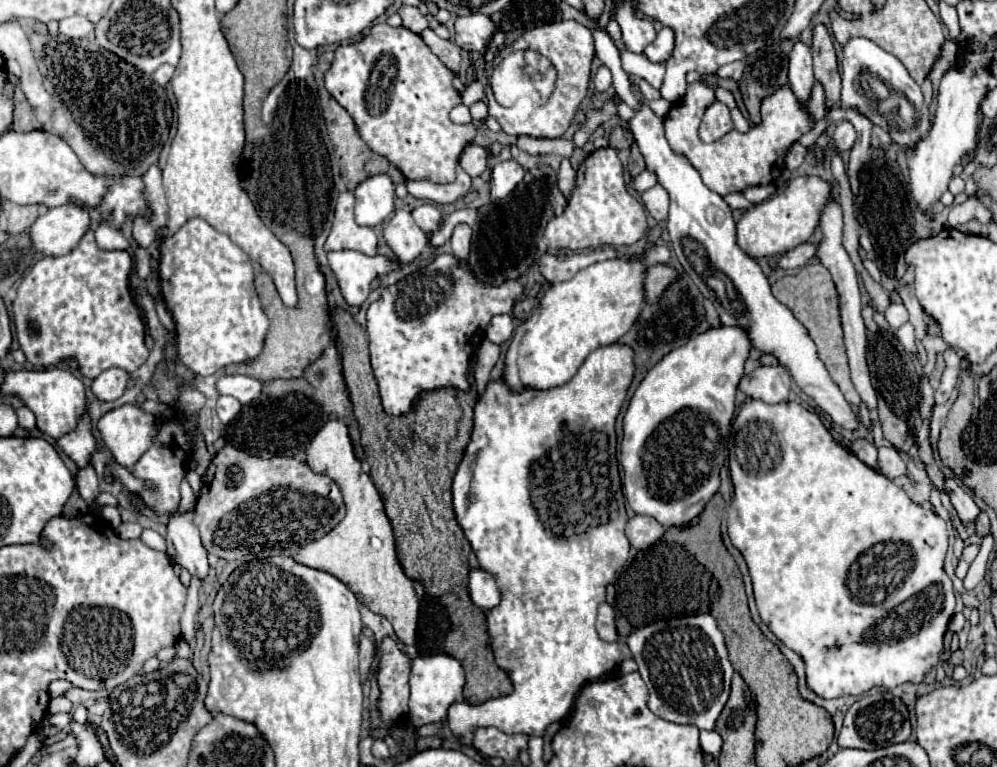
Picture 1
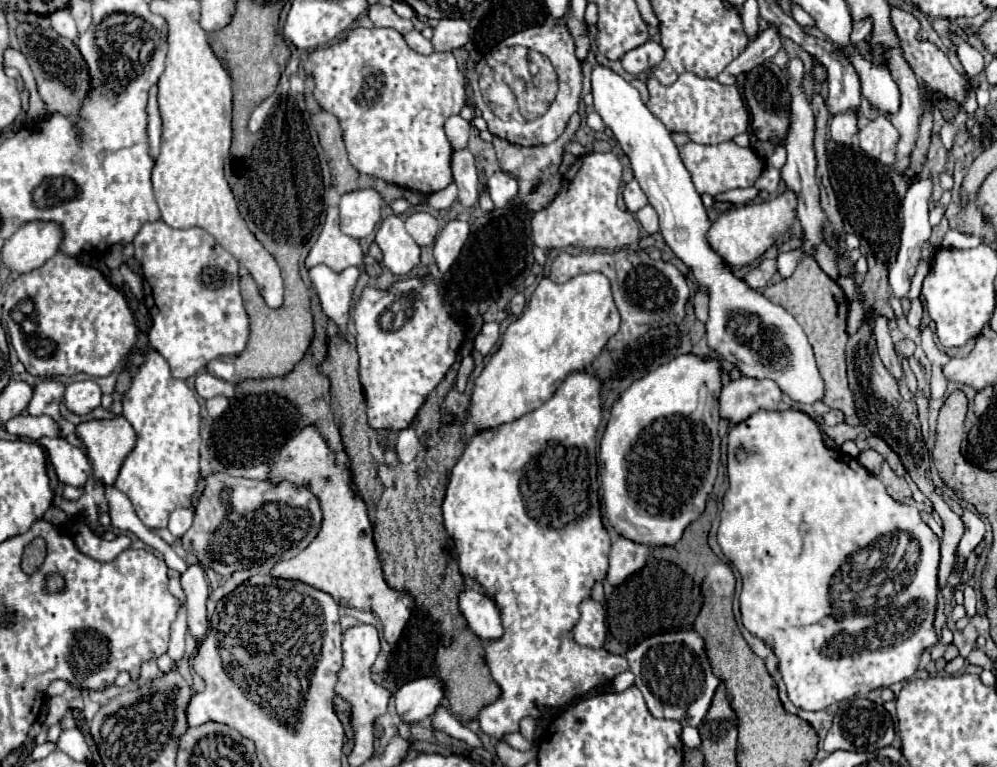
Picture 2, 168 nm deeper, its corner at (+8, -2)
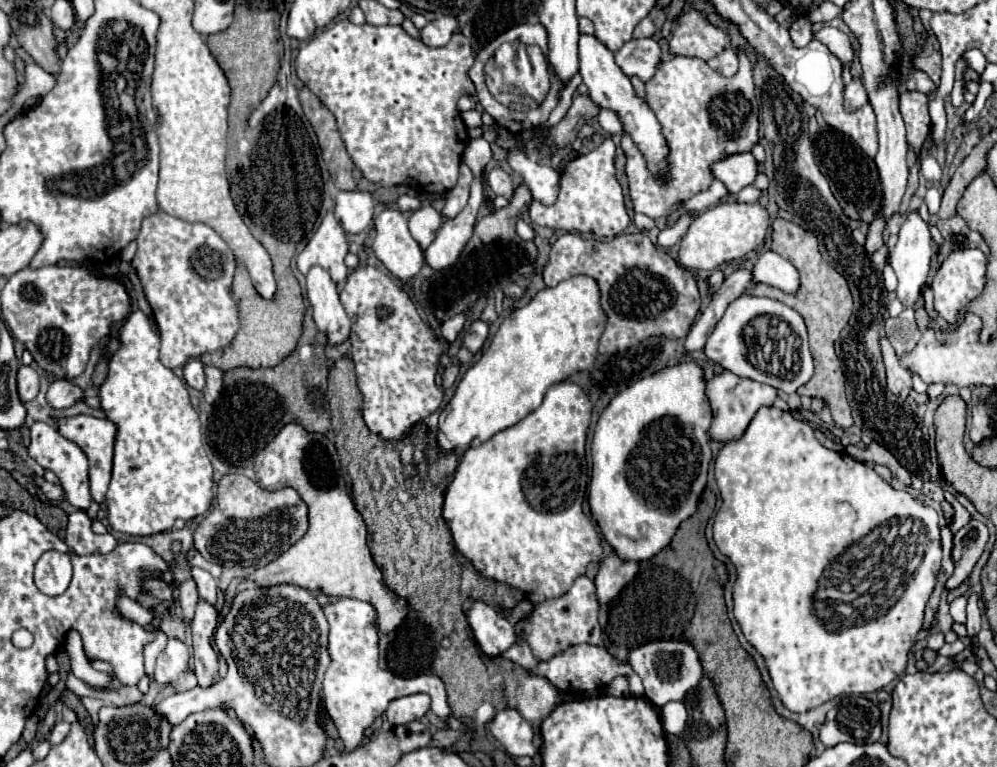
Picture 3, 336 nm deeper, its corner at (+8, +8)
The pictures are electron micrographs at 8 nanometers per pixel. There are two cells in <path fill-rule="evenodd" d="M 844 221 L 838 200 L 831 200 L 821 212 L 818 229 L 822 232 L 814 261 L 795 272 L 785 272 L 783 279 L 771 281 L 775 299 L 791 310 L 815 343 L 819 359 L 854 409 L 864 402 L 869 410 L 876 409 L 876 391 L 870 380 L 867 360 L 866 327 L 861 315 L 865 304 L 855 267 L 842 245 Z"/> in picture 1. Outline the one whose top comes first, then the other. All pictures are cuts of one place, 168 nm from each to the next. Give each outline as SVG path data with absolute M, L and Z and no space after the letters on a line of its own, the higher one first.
M831 200L825 209L821 212L820 225L818 229L822 232L822 239L819 242L819 250L816 255L818 262L827 267L831 273L831 278L835 282L838 293L838 303L840 310L840 320L842 323L842 331L844 334L844 345L848 357L848 364L850 369L850 377L857 393L859 393L862 402L864 402L869 410L876 409L878 402L876 391L872 387L870 380L870 368L867 360L867 336L866 327L863 317L861 315L865 304L862 298L859 280L855 267L848 256L847 251L842 245L842 229L844 221L842 217L842 207L839 206L838 200Z
M817 259L807 263L803 268L795 272L783 273L785 277L779 281L771 281L772 293L775 299L791 310L797 321L800 321L807 331L807 334L815 343L819 359L825 369L829 372L832 381L839 387L845 399L854 409L857 409L862 399L853 386L848 357L844 345L844 334L840 320L838 293L835 282L827 267L818 262Z

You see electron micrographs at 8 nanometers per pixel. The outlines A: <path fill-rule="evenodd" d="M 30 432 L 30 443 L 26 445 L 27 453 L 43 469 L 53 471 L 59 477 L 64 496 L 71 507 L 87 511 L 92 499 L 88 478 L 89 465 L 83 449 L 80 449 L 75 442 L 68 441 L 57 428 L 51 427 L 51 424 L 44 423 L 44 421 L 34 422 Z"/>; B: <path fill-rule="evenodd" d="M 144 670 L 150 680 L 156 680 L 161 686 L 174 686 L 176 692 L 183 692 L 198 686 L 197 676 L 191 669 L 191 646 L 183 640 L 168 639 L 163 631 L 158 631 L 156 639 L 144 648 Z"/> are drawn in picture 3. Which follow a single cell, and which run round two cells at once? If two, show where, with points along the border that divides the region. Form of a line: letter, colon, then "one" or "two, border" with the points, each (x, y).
A: one
B: two, border (168, 639), (166, 645), (155, 659), (153, 668), (154, 679)

